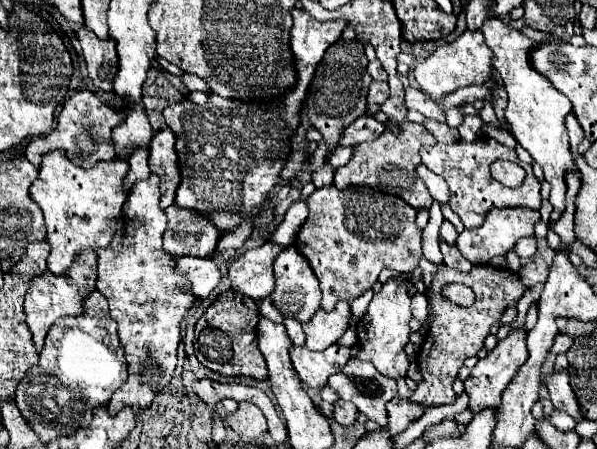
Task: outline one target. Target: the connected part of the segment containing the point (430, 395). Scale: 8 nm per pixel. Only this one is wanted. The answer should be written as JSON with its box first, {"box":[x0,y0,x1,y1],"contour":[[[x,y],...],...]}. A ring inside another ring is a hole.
{"box":[409,265,521,407],"contour":[[[441,265],[439,271],[433,277],[431,289],[427,291],[429,299],[429,311],[433,313],[433,323],[429,325],[429,331],[425,335],[425,341],[417,355],[417,365],[423,373],[423,383],[417,385],[417,389],[411,393],[409,401],[421,403],[427,407],[447,405],[457,399],[453,391],[453,381],[459,373],[459,367],[463,367],[467,357],[473,357],[483,347],[485,337],[489,335],[491,325],[501,321],[501,315],[507,307],[515,307],[519,301],[519,285],[521,279],[517,273],[493,265],[473,265],[469,273],[461,273],[455,269],[449,269],[447,265]],[[451,283],[463,283],[475,293],[475,303],[469,307],[459,307],[443,297],[443,287]]]}

